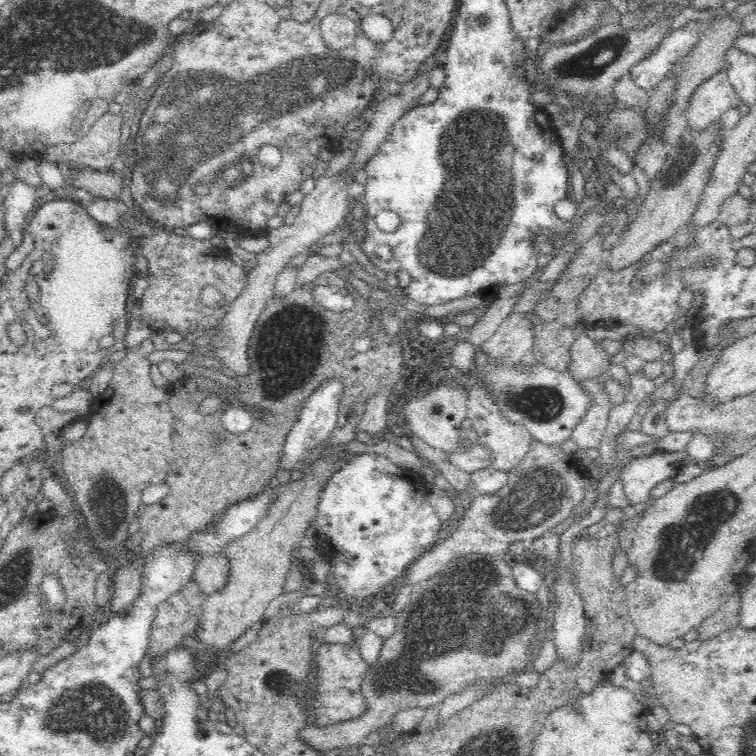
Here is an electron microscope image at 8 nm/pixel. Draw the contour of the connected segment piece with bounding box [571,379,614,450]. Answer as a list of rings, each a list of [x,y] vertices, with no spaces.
[[[584,379],[578,383],[590,395],[591,407],[588,407],[587,413],[581,418],[579,425],[574,428],[571,438],[578,448],[596,450],[607,430],[609,412],[614,404],[602,391],[597,379]]]

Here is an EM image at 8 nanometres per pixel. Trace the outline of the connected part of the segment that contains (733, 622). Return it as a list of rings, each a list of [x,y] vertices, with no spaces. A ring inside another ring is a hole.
[[[736,592],[712,616],[705,618],[700,627],[696,628],[699,632],[698,640],[704,642],[721,632],[739,627],[740,610],[742,610],[741,593]]]

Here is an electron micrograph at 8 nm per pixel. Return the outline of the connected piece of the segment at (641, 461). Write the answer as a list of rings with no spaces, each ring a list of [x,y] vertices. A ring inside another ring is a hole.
[[[687,449],[667,452],[655,450],[651,455],[638,456],[630,459],[621,468],[621,482],[630,504],[647,502],[650,491],[659,482],[673,478],[679,464],[692,460]]]

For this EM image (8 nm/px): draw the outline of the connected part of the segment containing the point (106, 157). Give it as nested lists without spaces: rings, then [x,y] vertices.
[[[106,114],[100,117],[80,140],[48,146],[42,159],[57,164],[77,162],[94,171],[108,171],[122,151],[120,128],[124,121],[121,116]]]

